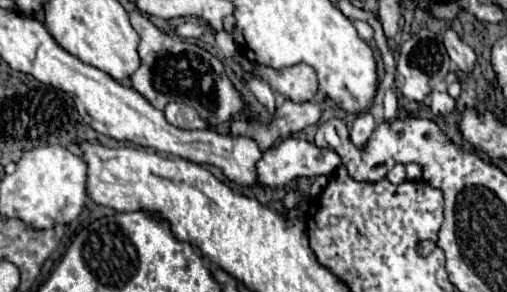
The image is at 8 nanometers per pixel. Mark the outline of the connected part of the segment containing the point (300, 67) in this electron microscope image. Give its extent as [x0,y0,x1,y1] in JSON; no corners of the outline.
[257,64,319,102]

